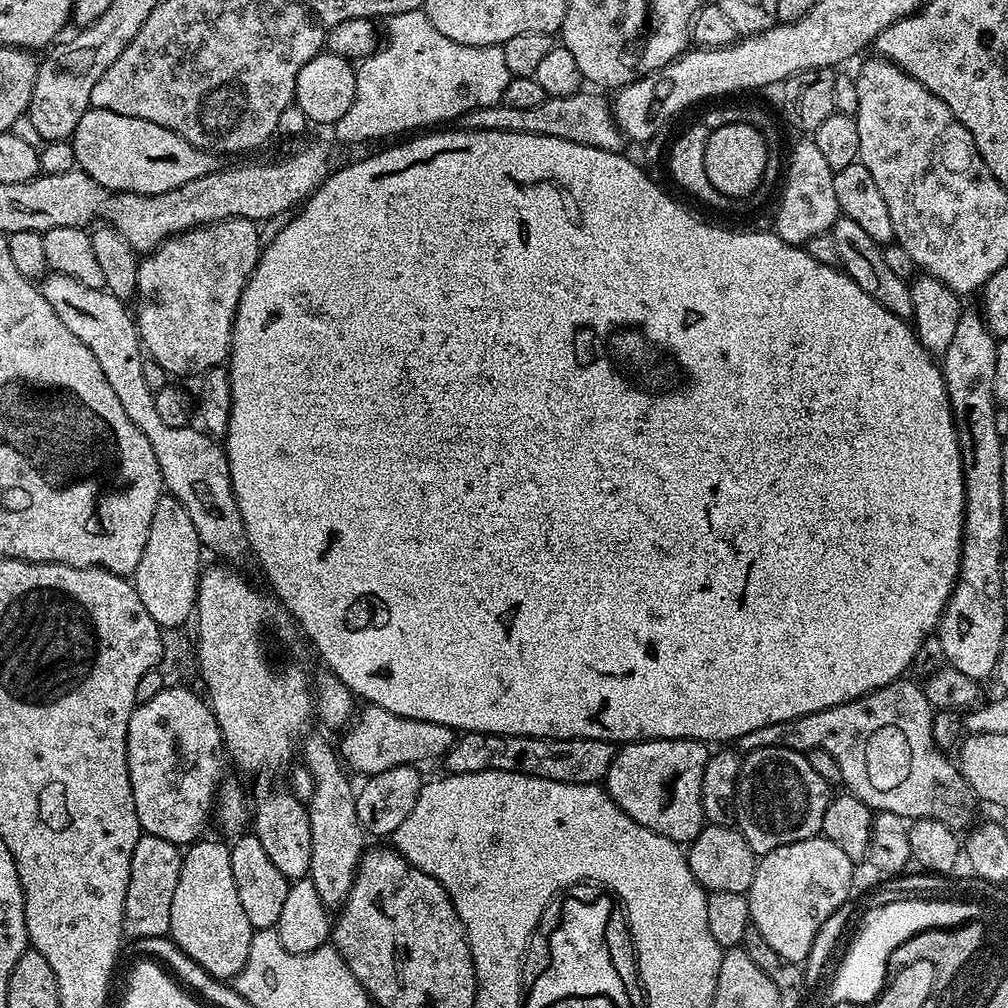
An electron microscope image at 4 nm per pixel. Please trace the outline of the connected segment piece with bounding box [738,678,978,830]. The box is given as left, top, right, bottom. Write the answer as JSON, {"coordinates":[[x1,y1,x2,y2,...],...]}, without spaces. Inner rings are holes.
{"coordinates":[[908,678,895,680,850,702,806,714,797,720,778,722,750,730,741,736,738,748,741,753,753,752,756,748,778,746,795,752,808,753,815,748,826,750,834,762,838,762,843,787,856,796,868,808,876,812,889,812,913,820,937,820,953,830,961,830,976,816,978,801,970,790,966,778,960,775,959,767,947,760,945,753,932,742,932,717,934,709,928,703,923,687,911,684]]}

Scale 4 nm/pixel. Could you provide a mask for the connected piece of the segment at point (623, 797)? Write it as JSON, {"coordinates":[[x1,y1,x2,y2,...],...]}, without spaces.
{"coordinates":[[638,740,617,751,606,777,610,798,634,822,681,846,691,844,706,826,702,810,702,774,709,749,699,740]]}

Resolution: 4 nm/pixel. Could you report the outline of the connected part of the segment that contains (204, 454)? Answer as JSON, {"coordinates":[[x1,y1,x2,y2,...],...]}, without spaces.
{"coordinates":[[49,271,47,275,39,281,38,287,40,293,46,298,46,302,50,302,50,306,54,306,54,314,58,314,58,318,62,318,62,323,66,325,66,330,70,330,70,334,74,334,74,338,78,338,78,342,82,342,82,346,86,346,86,350,90,350,94,354,94,358,98,358,98,366,102,366,102,374,106,378,106,382,110,382,110,390,114,390,114,394,118,394,118,402,122,402,122,410,126,410,126,416,130,418,132,422,146,435,147,441,154,448,154,456,158,459,159,470,163,476,164,487,169,495,175,497,176,500,182,502,186,506,186,512,190,517,190,522,194,523,194,528,198,533,198,538,201,545,208,551,212,550,214,553,222,556,220,557,225,563,232,566,244,566,240,564,251,563,251,548,249,546,248,535,245,532,245,524,242,522,241,511,238,510,237,498,233,493,232,479,229,474,229,462,227,451,211,436,201,429,194,429,193,426,182,426,176,428,170,428,170,426,164,425,161,417,159,417,155,409,155,398,153,392,150,390,150,386,146,386,146,378,142,378,142,366,146,359,145,353,142,351,142,345,140,343,140,334,136,327,136,321,133,313,128,312,126,309,125,301,119,300,117,296,112,295,111,292,104,288,91,288,90,286,82,286,82,282,74,282,74,278,66,278,66,274,58,274,54,271]]}

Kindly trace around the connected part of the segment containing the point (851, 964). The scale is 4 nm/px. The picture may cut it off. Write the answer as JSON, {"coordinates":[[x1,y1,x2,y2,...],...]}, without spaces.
{"coordinates":[[920,898,890,902,889,905,870,908,863,913,864,932,860,933,856,947,852,948,847,963,844,964,844,968,841,968,840,979,836,980,836,988,841,995,848,998,864,998,866,995,876,996,883,990,890,976,888,970,890,954,894,954,894,950,898,950,898,946,902,946,902,942,919,934,918,926,922,924,922,920,918,914,932,916,932,908,926,906,926,898,922,898,922,912,918,908,920,908]]}

